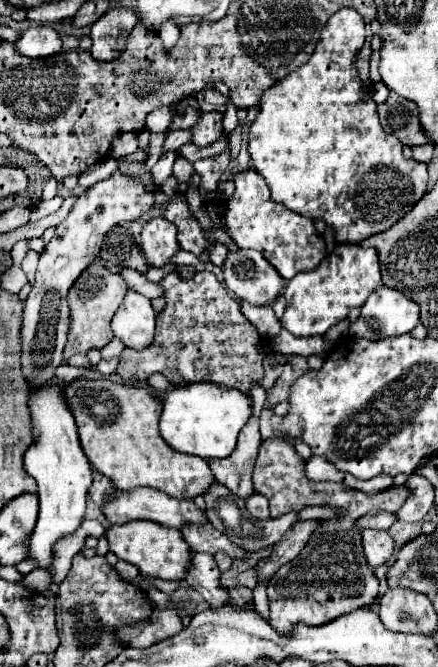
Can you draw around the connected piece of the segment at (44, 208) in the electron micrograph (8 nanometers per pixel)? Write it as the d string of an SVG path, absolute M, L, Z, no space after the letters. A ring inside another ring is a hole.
M56 196L48 201L38 202L32 208L30 221L36 222L45 216L55 213L59 209L61 204L62 200L60 196Z

